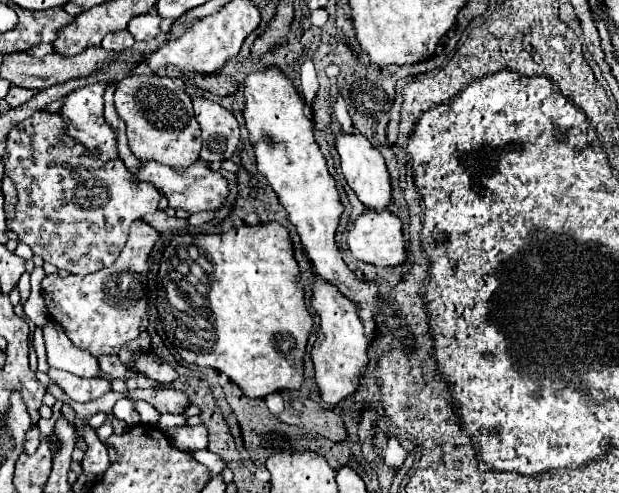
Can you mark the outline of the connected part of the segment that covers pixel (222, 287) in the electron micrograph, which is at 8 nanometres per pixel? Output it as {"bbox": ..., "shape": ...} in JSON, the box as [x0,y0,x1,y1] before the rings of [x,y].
{"bbox":[159,223,313,399],"shape":[[[267,223],[267,225],[259,225],[259,227],[251,227],[251,225],[241,225],[239,229],[231,229],[227,233],[219,233],[219,235],[199,235],[197,245],[203,247],[203,253],[209,257],[209,261],[213,263],[213,273],[211,273],[211,291],[209,291],[209,309],[213,311],[213,331],[197,331],[197,333],[191,333],[185,323],[177,321],[173,317],[171,311],[167,309],[161,309],[159,311],[159,317],[161,317],[161,323],[163,323],[163,329],[165,329],[165,335],[169,339],[169,343],[177,349],[177,353],[187,361],[187,363],[193,363],[193,365],[201,365],[201,367],[211,367],[215,371],[221,371],[225,373],[235,385],[241,387],[241,391],[249,397],[249,399],[263,399],[275,391],[285,391],[285,389],[291,389],[291,391],[297,391],[303,383],[303,355],[305,355],[305,347],[307,347],[307,341],[309,341],[309,335],[311,335],[311,329],[313,329],[313,317],[309,313],[309,309],[305,307],[305,293],[301,291],[297,279],[299,279],[299,265],[293,257],[293,243],[291,243],[291,237],[289,237],[289,231],[279,225],[279,223]]]}

